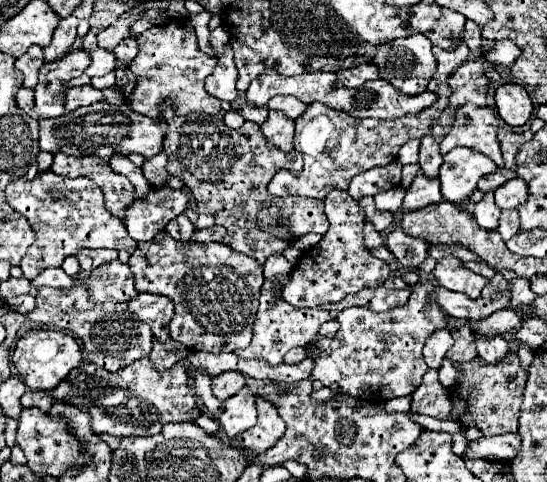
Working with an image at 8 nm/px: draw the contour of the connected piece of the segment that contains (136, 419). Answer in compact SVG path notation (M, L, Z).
M144 357L128 367L122 367L116 373L108 373L106 369L92 363L82 363L68 375L64 383L50 391L50 395L56 401L66 401L88 409L92 415L92 431L96 435L108 433L116 437L142 437L160 433L166 423L192 423L202 413L202 407L196 403L188 381L190 373L184 361L178 361L168 371L156 371L156 367L152 367L152 361Z

